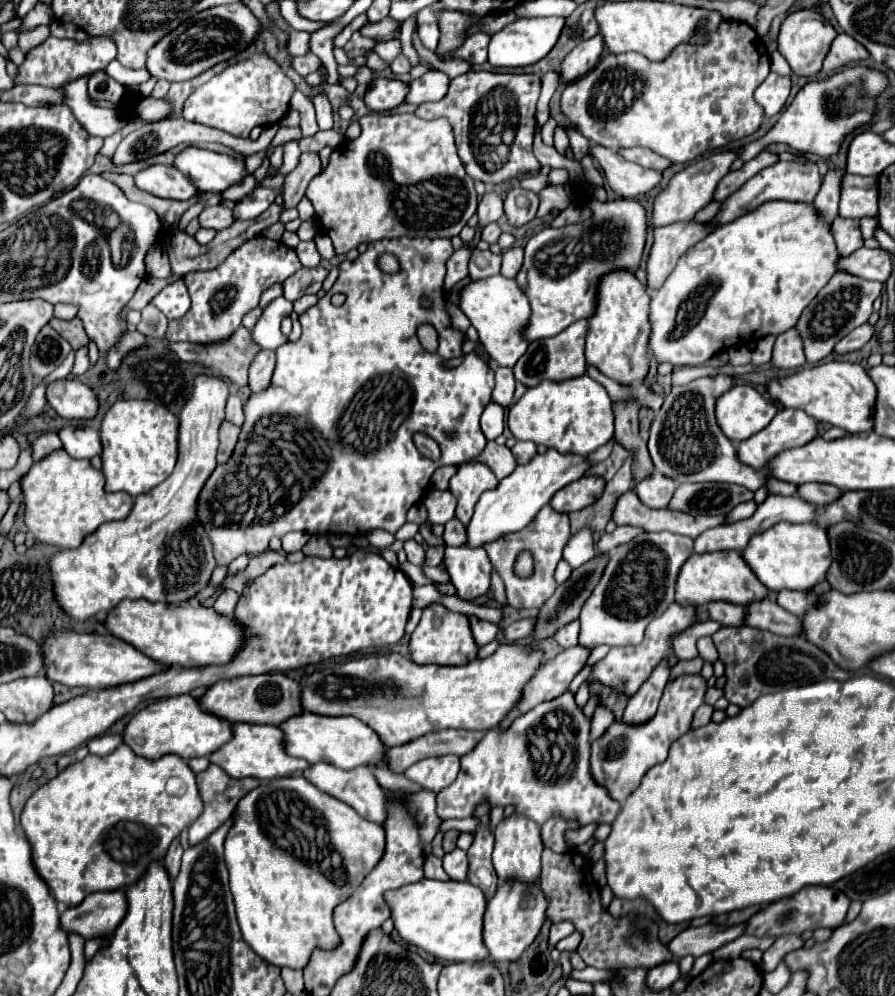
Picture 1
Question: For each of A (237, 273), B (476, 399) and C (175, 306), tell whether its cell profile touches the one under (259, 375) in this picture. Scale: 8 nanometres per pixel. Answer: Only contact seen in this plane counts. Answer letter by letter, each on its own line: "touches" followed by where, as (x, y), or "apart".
A: apart
B: touches (271, 376)
C: apart

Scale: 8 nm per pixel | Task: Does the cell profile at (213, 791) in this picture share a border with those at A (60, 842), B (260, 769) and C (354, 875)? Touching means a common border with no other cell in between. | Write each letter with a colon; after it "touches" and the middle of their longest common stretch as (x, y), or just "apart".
A: touches (201, 801)
B: touches (233, 776)
C: touches (242, 797)

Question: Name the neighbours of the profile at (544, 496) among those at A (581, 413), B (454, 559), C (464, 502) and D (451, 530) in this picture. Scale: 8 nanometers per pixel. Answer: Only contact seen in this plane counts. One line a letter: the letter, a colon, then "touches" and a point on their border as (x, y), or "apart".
A: touches (567, 453)
B: touches (473, 548)
C: touches (478, 501)
D: touches (465, 535)

